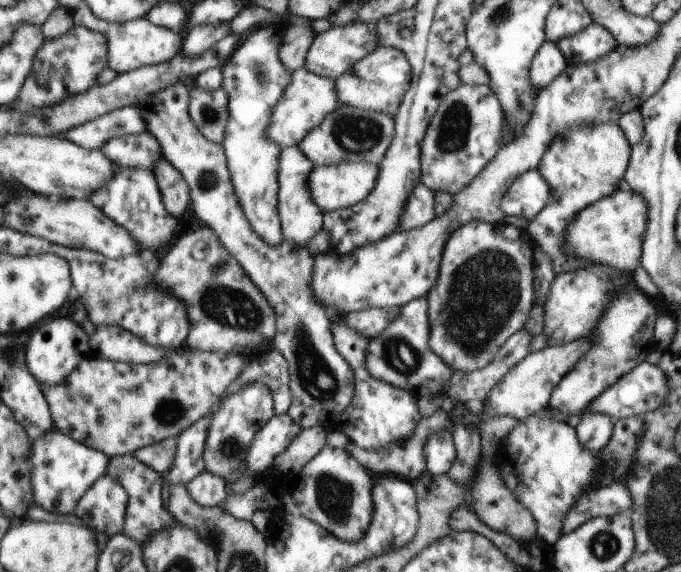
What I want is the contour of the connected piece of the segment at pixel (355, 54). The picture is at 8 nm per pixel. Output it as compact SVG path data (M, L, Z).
M352 22L346 26L332 27L318 35L308 54L308 62L305 67L320 76L337 79L367 54L372 54L378 47L376 22L370 26L362 24L362 22Z

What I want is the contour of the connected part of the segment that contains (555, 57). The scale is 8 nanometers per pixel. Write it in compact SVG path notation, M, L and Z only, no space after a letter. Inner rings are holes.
M546 40L535 54L531 62L531 82L537 90L548 86L554 78L567 67L567 62L558 45L554 41Z

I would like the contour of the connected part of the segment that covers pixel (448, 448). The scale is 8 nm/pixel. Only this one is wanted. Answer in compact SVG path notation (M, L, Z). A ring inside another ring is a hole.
M434 432L428 436L424 444L424 456L427 459L428 470L432 474L448 474L455 464L456 450L453 434L450 432Z

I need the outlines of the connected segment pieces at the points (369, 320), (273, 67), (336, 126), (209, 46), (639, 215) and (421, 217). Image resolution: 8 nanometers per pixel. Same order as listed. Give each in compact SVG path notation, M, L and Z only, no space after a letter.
M400 307L393 308L368 308L361 311L349 312L342 316L348 326L352 326L358 334L366 338L376 338L380 332L384 332L390 322L394 322L400 314Z
M285 23L260 26L249 34L230 62L222 68L225 72L225 87L231 98L231 121L227 128L225 147L232 180L252 226L272 246L278 246L286 239L280 216L280 160L284 148L270 140L266 130L272 122L276 106L294 80L294 72L288 70L280 56L287 30Z
M341 105L326 115L320 128L316 128L300 145L302 152L316 166L332 166L340 162L374 163L379 165L395 138L394 118L391 115L372 110Z
M220 24L220 26L199 26L198 28L189 28L185 33L183 53L190 58L200 58L216 48L219 42L230 35L230 25Z
M631 188L618 189L614 194L586 206L572 218L564 238L564 249L576 258L603 264L632 275L641 265L643 256L644 234L647 233L648 202L642 194Z
M422 182L416 184L412 198L408 198L408 206L404 206L404 216L400 218L398 230L408 231L428 225L436 217L435 202L435 192L431 187Z

